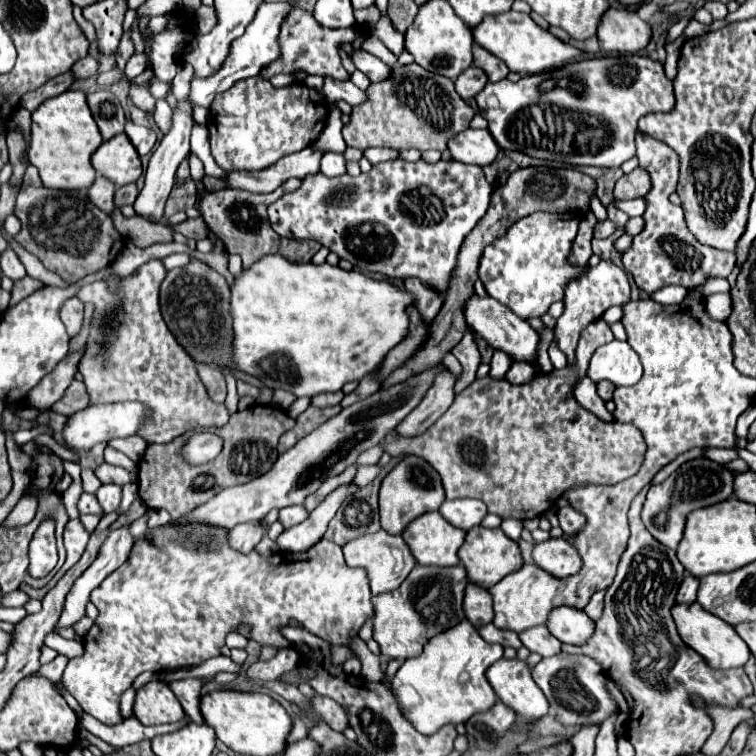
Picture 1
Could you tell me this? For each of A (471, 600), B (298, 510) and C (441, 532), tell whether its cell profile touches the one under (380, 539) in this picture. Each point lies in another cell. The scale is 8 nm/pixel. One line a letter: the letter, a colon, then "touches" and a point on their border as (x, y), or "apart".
A: apart
B: apart
C: touches (408, 548)

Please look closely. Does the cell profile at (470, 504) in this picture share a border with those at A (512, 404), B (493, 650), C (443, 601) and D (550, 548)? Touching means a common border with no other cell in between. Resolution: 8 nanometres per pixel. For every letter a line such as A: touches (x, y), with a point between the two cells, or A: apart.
A: touches (471, 497)
B: apart
C: apart
D: apart

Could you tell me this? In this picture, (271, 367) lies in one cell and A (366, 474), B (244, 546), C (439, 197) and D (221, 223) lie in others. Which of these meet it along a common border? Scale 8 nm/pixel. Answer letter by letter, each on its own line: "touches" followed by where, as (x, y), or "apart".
A: apart
B: apart
C: touches (363, 271)
D: touches (282, 257)

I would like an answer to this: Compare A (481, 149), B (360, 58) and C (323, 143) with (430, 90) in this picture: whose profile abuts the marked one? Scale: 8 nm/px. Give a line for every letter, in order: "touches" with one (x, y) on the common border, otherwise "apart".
A: touches (456, 135)
B: touches (386, 78)
C: touches (342, 136)

